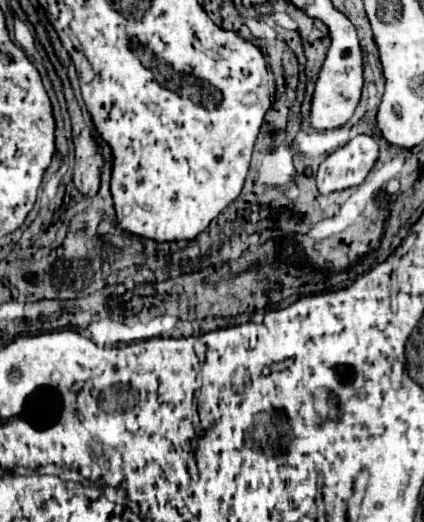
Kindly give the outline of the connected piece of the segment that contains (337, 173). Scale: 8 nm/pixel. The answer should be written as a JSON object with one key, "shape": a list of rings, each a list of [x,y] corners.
{"shape":[[[357,135],[347,145],[331,153],[315,175],[317,189],[323,195],[361,185],[379,157],[379,147],[373,137]]]}

